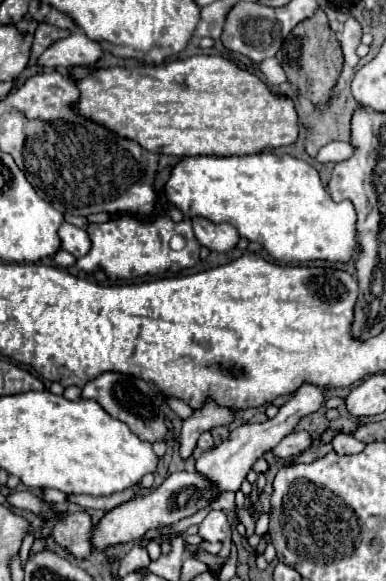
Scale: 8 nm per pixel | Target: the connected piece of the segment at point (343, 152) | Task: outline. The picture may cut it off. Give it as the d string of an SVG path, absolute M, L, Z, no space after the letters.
M332 141L328 143L326 147L322 147L316 155L316 159L320 163L326 163L326 161L332 161L332 163L340 163L340 161L346 161L348 157L352 157L356 149L352 149L352 143L342 143L342 141Z

